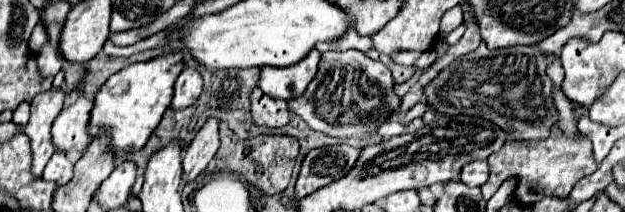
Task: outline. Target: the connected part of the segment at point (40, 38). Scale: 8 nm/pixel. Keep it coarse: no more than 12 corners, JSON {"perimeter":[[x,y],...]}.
{"perimeter":[[36,25],[30,37],[30,51],[40,51],[46,31]]}

